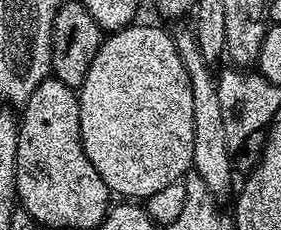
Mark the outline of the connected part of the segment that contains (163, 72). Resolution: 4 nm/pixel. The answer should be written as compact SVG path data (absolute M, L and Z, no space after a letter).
M131 23L124 29L111 32L103 40L96 59L92 59L92 67L88 67L88 75L84 75L82 88L77 90L78 106L80 107L80 135L82 146L96 171L100 171L100 179L104 179L106 186L110 188L111 194L120 196L122 199L145 199L155 195L156 191L163 190L169 184L176 184L185 178L192 169L192 87L186 74L184 63L174 46L174 38L168 32L157 29L154 25L138 25Z

